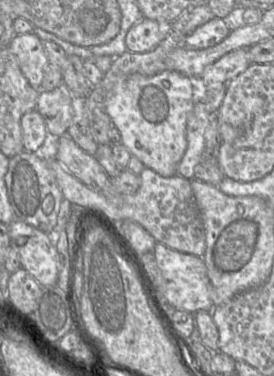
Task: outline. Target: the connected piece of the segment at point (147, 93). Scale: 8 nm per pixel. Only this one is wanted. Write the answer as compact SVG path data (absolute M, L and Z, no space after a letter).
M164 70L152 76L135 73L114 86L105 112L132 155L160 176L172 177L187 147L187 120L197 99L198 84L179 72Z

